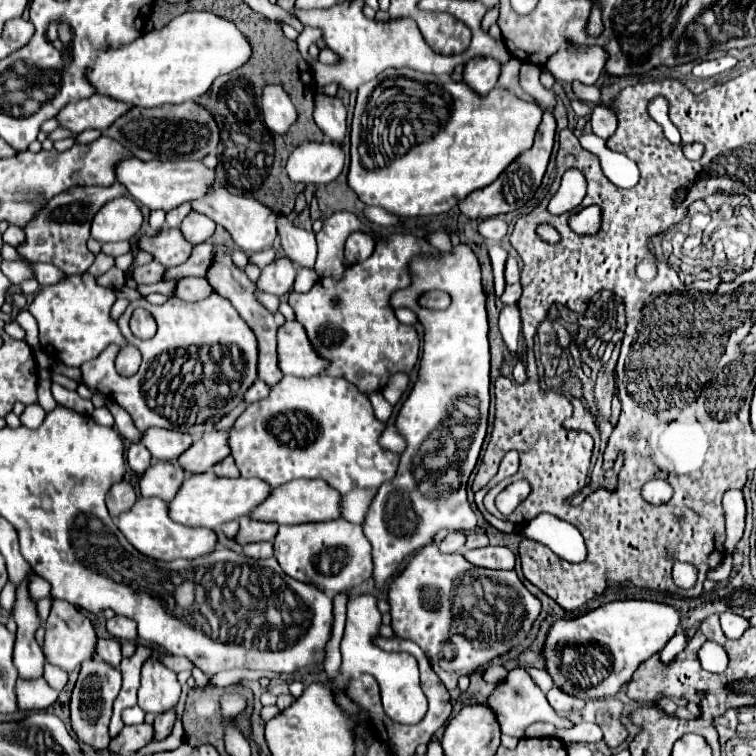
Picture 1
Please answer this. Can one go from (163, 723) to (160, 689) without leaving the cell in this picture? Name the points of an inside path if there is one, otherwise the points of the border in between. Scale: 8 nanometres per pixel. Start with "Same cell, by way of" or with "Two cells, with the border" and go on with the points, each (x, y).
Two cells, with the border (156, 715), (163, 714), (164, 712), (169, 712), (170, 710), (176, 709)

